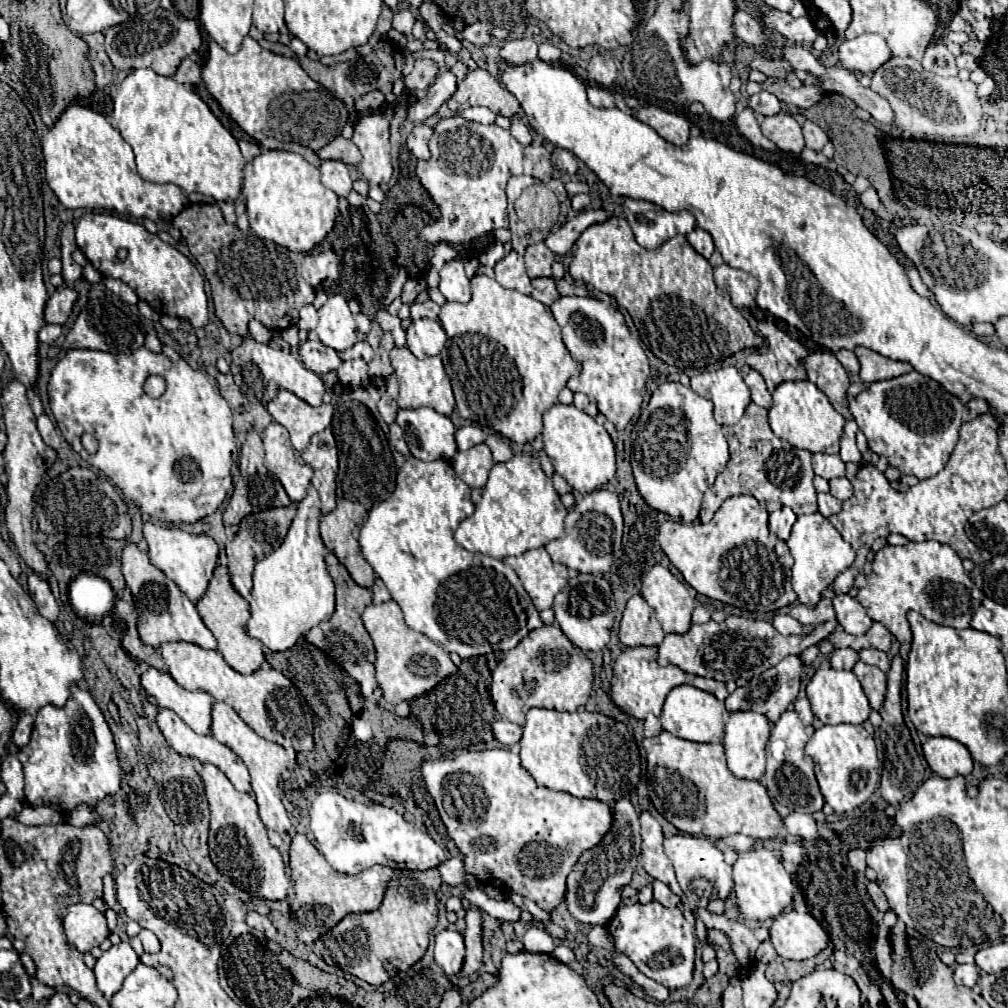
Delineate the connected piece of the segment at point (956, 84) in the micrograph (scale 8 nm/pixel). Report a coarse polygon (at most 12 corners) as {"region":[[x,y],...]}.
{"region":[[889,58],[871,78],[903,136],[973,136],[981,100],[971,80]]}

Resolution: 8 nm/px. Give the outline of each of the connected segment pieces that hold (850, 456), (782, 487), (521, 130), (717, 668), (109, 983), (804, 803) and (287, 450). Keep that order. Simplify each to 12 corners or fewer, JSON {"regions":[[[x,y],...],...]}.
{"regions":[[[855,420],[845,424],[841,456],[843,462],[861,462],[861,452],[855,444]],[[765,408],[723,426],[731,456],[701,522],[751,494],[817,512],[811,452],[779,440]],[[521,120],[513,122],[511,134],[521,144],[531,142],[531,132]],[[729,616],[667,634],[659,664],[719,682],[825,640],[837,620],[783,636]],[[127,942],[101,954],[93,972],[107,1000],[139,964]],[[793,710],[767,742],[765,786],[793,812],[825,804]],[[277,422],[263,430],[265,468],[301,502],[313,468],[297,462],[289,432]]]}

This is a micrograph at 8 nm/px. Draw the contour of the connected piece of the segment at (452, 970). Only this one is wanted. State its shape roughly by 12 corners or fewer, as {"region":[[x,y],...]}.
{"region":[[457,930],[435,936],[435,962],[447,976],[461,972],[465,956]]}

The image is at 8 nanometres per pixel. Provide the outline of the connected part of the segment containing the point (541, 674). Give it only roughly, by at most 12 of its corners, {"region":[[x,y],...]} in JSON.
{"region":[[559,624],[531,630],[492,671],[497,712],[575,712],[593,662]]}

